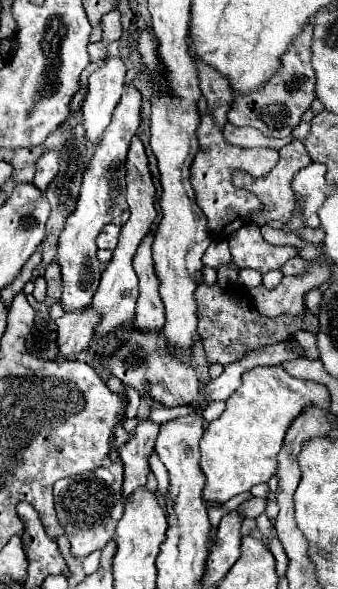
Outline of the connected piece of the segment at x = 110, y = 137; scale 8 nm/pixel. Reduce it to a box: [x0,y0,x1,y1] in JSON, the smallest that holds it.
[56,86,142,312]

